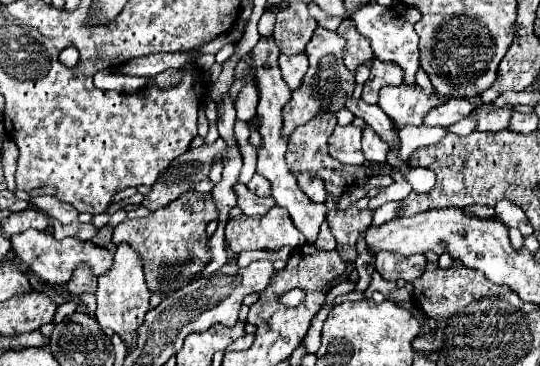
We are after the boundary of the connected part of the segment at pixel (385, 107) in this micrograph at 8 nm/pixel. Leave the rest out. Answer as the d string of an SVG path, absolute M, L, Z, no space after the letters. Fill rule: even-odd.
M404 83L398 87L382 87L378 101L380 109L392 119L396 131L404 125L420 127L426 113L438 103L438 95L426 95L418 85L406 87Z

